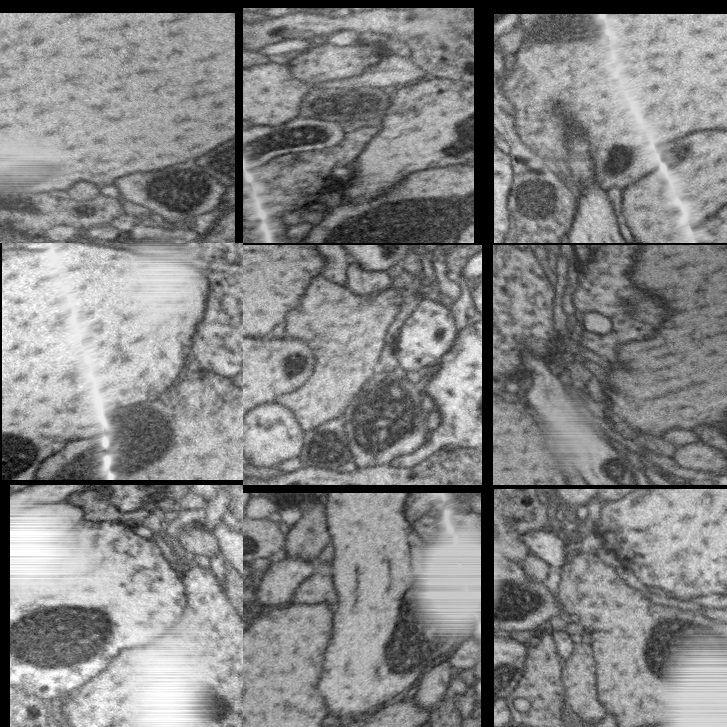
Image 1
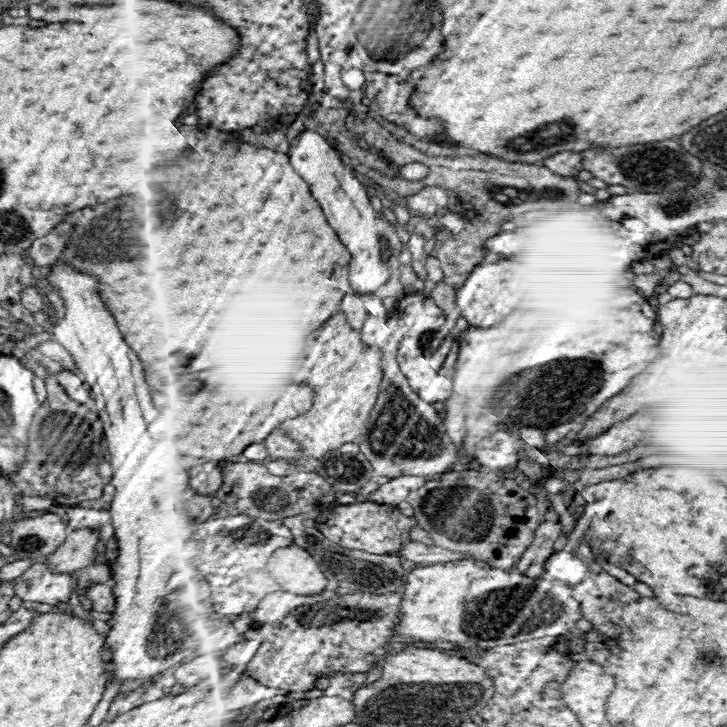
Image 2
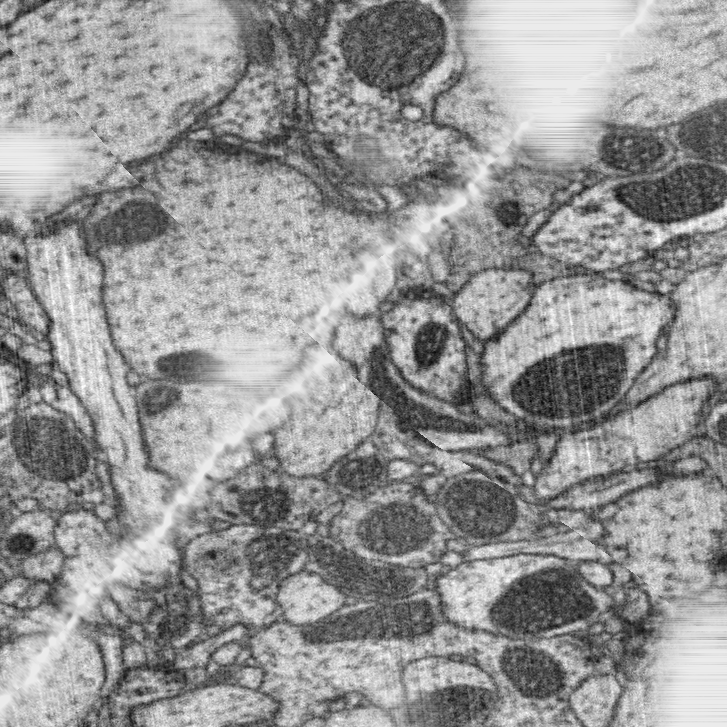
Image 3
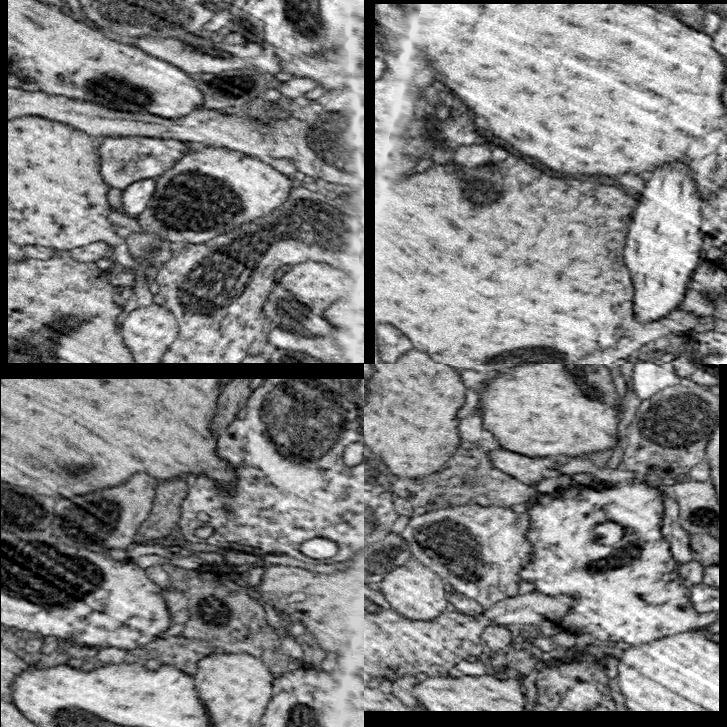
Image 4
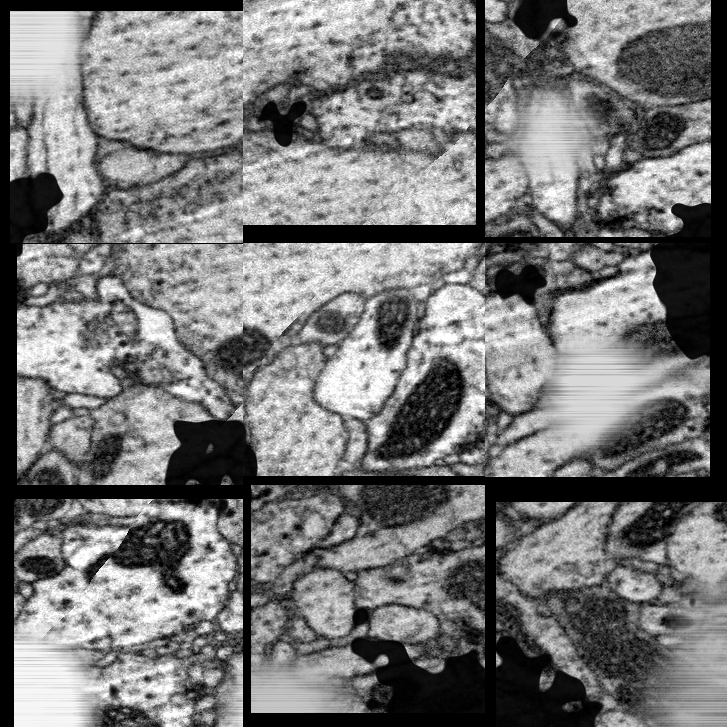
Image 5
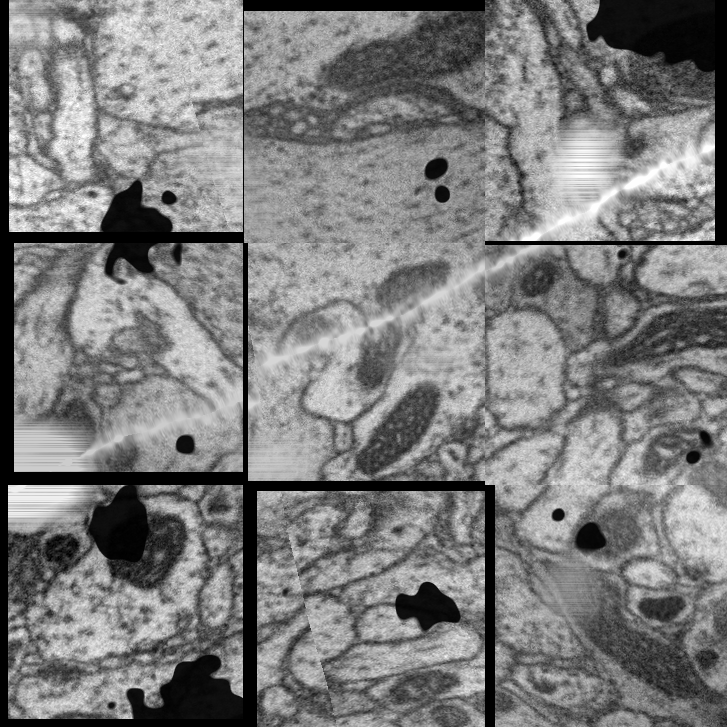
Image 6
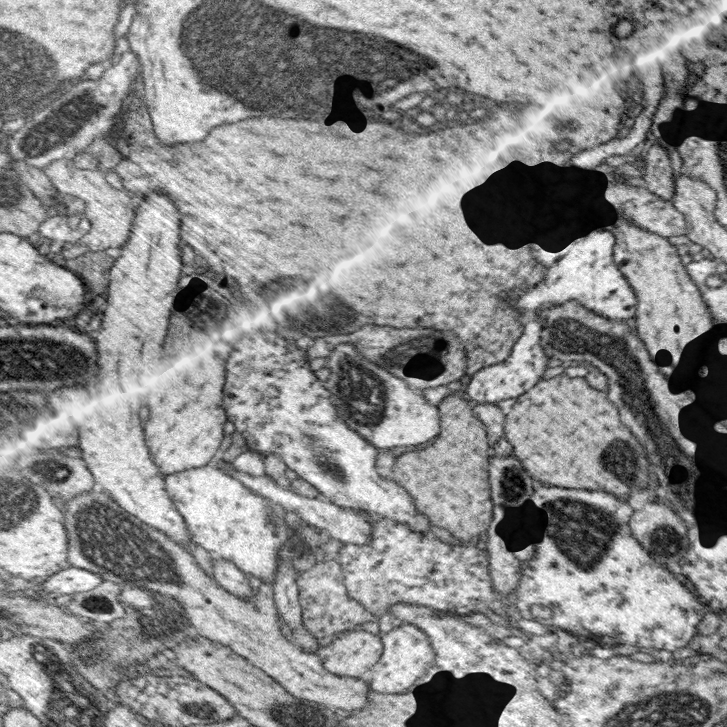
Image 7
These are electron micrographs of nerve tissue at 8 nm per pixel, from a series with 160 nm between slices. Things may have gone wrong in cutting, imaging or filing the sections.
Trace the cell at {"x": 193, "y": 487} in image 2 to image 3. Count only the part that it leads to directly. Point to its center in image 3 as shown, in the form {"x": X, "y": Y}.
{"x": 221, "y": 470}

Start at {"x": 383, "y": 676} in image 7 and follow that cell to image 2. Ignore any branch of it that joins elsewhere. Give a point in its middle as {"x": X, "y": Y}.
{"x": 293, "y": 567}

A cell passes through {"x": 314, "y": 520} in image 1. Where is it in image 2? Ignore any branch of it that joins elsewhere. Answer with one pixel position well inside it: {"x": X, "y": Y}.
{"x": 80, "y": 549}

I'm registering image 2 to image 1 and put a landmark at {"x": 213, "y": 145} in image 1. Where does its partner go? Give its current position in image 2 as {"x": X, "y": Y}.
{"x": 707, "y": 120}

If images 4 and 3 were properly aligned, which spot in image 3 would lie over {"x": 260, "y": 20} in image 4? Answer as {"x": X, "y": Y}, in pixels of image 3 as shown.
{"x": 467, "y": 390}

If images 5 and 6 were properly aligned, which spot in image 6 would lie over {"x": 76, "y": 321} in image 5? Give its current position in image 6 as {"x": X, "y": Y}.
{"x": 77, "y": 291}

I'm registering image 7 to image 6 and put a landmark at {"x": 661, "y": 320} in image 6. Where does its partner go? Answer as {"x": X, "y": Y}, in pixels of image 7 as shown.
{"x": 81, "y": 352}

